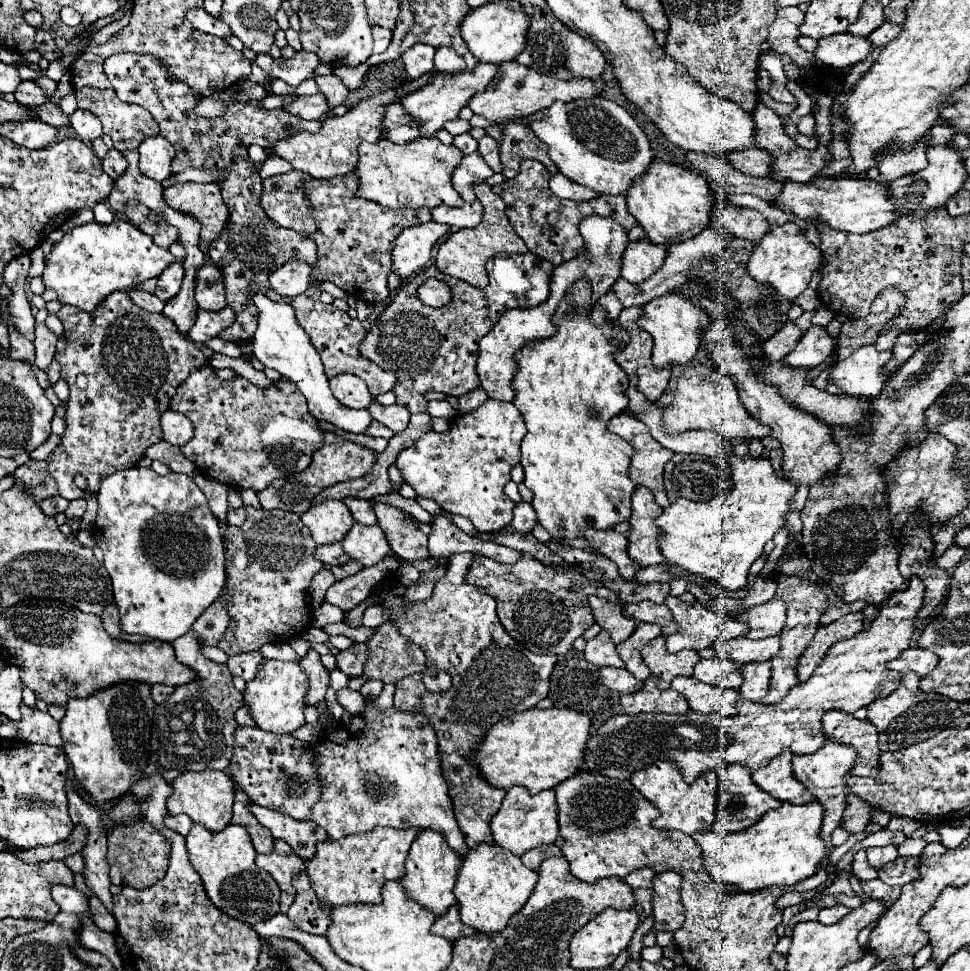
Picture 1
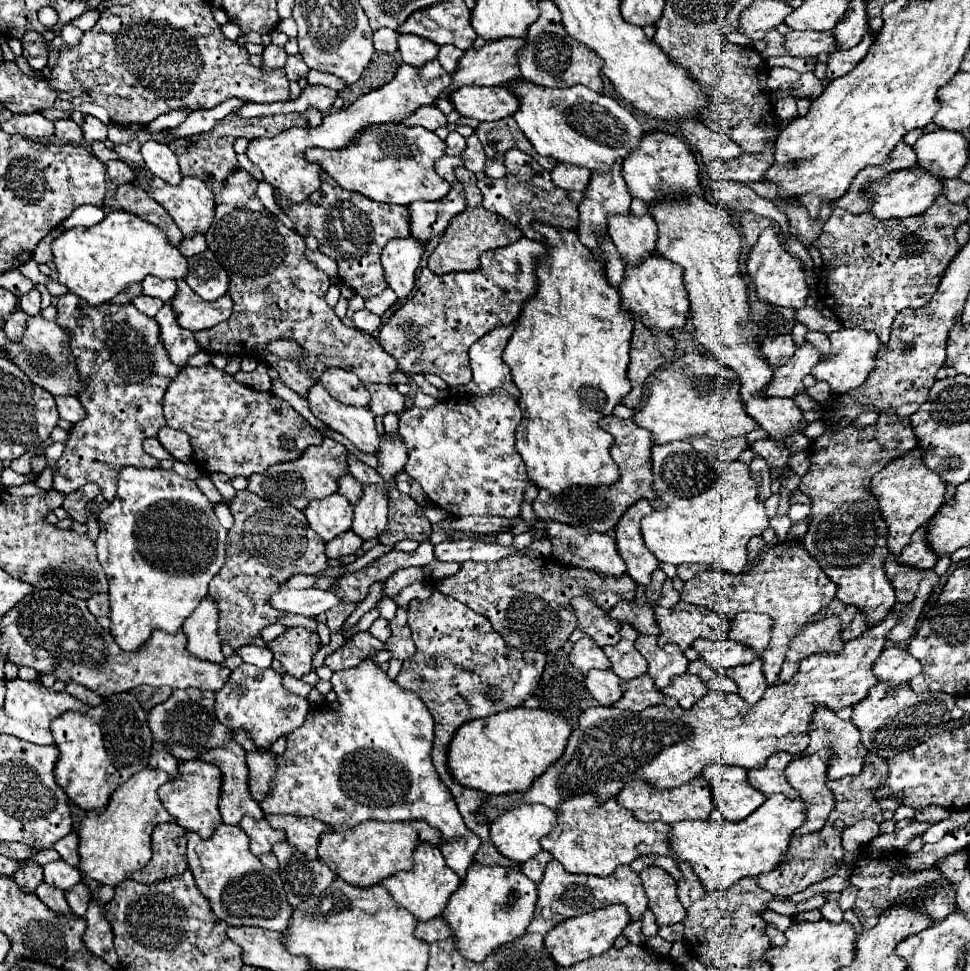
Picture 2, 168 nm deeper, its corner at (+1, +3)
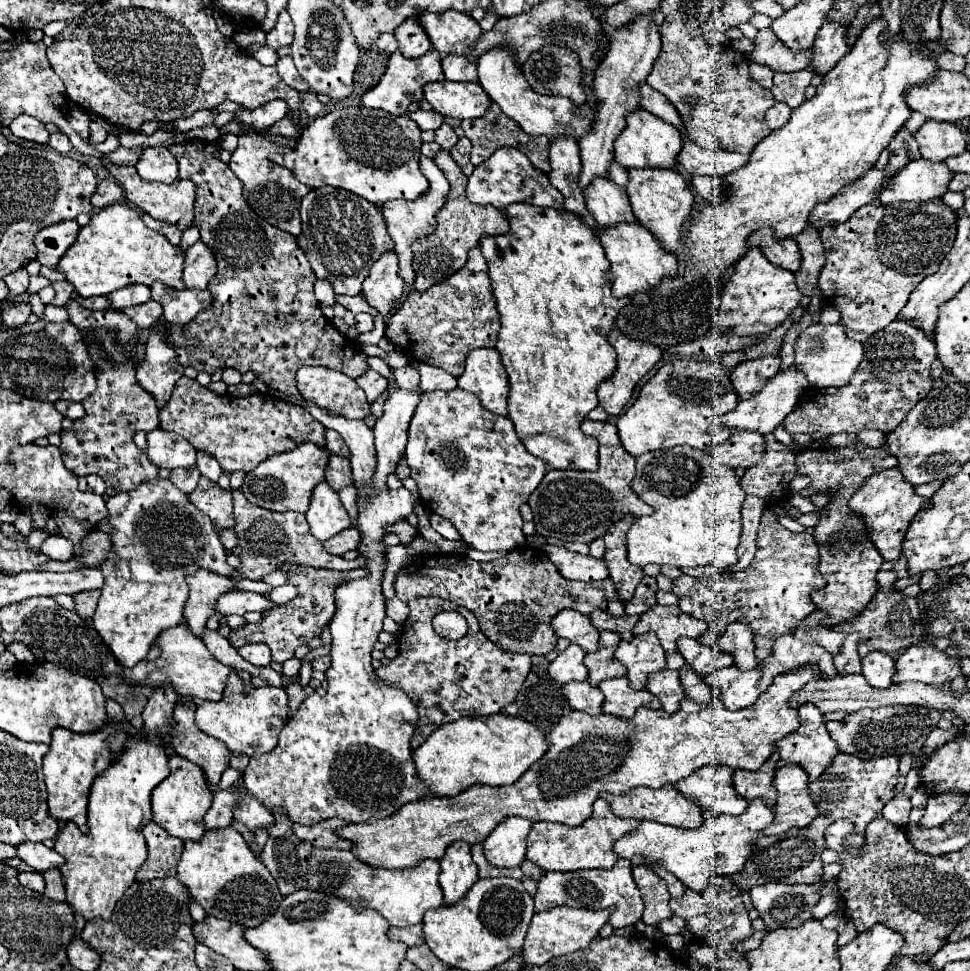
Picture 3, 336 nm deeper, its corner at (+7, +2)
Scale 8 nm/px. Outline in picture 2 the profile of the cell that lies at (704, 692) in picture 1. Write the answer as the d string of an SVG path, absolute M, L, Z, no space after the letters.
M685 672L681 676L673 676L671 684L663 688L663 694L675 698L679 706L691 708L703 694L707 694L707 686L699 680L699 676Z

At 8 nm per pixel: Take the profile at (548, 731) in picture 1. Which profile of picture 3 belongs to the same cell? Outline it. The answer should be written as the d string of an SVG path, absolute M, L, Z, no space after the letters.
M497 713L487 717L461 717L453 723L441 725L417 751L413 751L413 759L433 795L451 797L473 785L513 785L527 767L543 757L547 749L547 737L535 723Z

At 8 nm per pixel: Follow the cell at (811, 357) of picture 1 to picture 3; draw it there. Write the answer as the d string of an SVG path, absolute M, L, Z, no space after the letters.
M791 365L789 369L779 371L775 377L767 379L759 393L751 395L749 399L741 399L737 403L737 407L733 411L725 413L725 417L719 417L719 421L731 429L749 429L749 431L757 431L761 435L767 435L795 409L799 397L803 395L803 391L807 387L809 387L809 383L805 381L805 375L801 375L799 369L795 365Z

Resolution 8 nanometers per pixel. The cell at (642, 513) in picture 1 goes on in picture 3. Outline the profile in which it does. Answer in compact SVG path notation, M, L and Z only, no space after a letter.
M625 515L603 537L603 541L607 545L605 563L609 567L609 575L611 575L613 583L617 583L621 601L629 601L635 593L635 587L643 579L643 569L629 563L629 559L627 559L627 531L633 525L633 521L635 521L633 515Z

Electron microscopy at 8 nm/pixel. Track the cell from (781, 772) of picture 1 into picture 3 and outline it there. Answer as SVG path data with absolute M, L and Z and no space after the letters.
M773 753L757 771L735 771L733 773L733 785L737 793L745 799L761 797L769 807L777 803L777 789L773 783L775 771L777 771L777 753Z

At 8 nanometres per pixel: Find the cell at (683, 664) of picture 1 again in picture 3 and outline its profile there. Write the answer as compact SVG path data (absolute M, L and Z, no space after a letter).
M653 633L637 635L633 641L621 641L615 657L627 667L631 687L641 691L647 685L647 675L667 667L667 655Z

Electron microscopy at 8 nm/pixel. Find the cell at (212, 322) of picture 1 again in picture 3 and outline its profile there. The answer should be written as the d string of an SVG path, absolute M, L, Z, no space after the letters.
M161 283L151 285L151 297L163 305L163 319L171 325L187 325L213 303L209 291L175 291Z

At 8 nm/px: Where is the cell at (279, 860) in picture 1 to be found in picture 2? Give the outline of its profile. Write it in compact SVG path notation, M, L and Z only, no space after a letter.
M243 816L243 822L239 822L239 826L245 830L245 834L249 836L249 844L251 844L251 852L255 856L261 856L265 852L271 852L271 846L275 842L285 840L285 832L273 830L267 820L255 820L251 816Z

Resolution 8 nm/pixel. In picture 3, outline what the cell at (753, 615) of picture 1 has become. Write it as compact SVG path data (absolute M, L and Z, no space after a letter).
M735 621L727 627L727 631L719 637L719 651L731 653L735 657L735 665L741 669L755 669L755 635L751 627L743 621Z

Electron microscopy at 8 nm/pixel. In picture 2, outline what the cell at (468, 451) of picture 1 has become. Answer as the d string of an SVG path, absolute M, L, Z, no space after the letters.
M505 392L493 396L475 396L475 394L449 394L443 402L435 402L429 408L409 408L399 416L399 434L403 436L409 462L405 472L421 484L429 500L441 510L453 516L501 516L517 518L521 514L523 492L531 486L531 480L525 472L525 462L515 448L515 428L521 422L523 412L519 404Z

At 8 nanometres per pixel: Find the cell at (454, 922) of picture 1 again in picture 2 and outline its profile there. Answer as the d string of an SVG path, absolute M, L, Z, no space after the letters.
M441 916L433 918L433 920L427 920L427 922L419 922L415 926L415 936L419 940L425 940L425 942L437 942L437 940L445 940L451 936L451 930L447 924L443 924L445 920Z

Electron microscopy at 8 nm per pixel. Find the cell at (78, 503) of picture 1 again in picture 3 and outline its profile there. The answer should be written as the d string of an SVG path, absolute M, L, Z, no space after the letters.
M99 475L81 477L79 479L79 489L81 491L93 491L93 493L99 493L99 495L105 493L105 485L103 485L103 479Z

